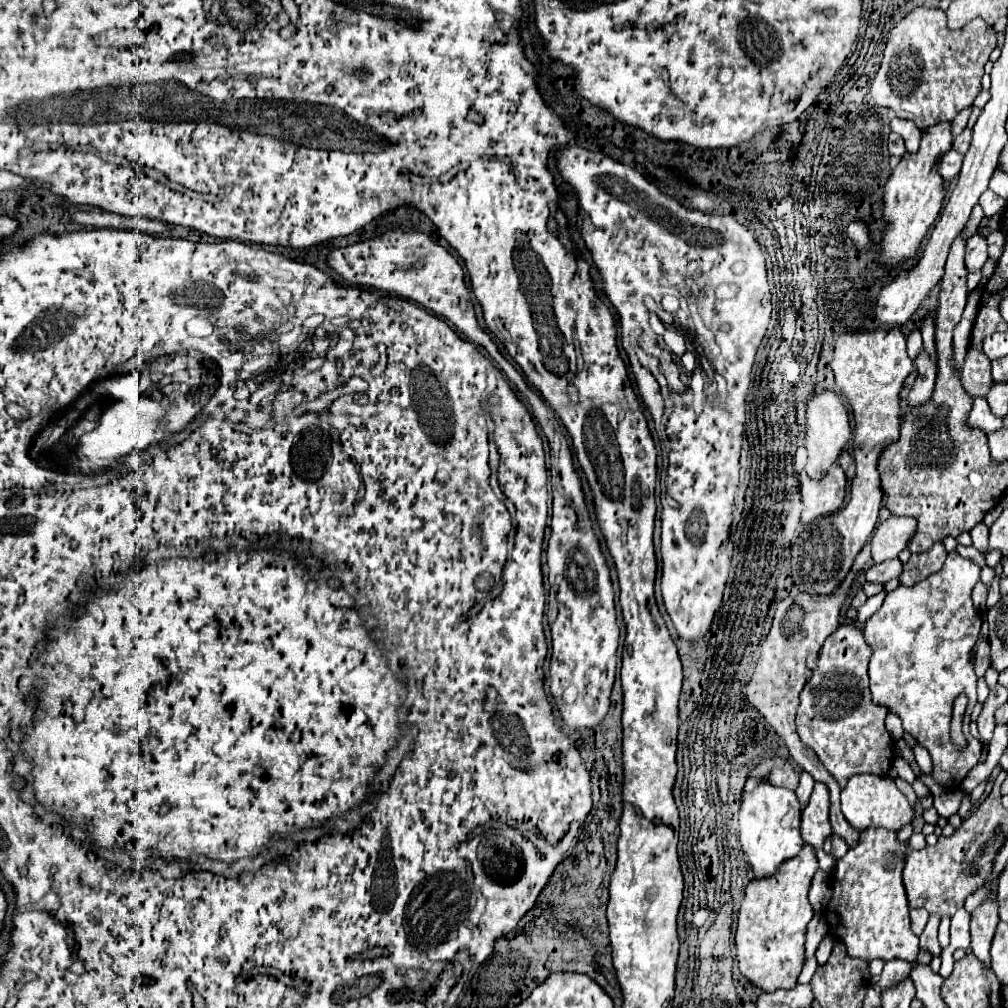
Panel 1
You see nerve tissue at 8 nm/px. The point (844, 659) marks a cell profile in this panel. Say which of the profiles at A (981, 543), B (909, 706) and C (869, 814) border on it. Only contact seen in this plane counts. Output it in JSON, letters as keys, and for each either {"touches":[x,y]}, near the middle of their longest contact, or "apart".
{"A":"apart","B":{"touches":[868,674]},"C":{"touches":[863,773]}}

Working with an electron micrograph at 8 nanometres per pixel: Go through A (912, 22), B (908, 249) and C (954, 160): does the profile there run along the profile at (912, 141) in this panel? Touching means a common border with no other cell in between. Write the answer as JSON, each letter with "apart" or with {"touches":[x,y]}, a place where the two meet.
{"A":{"touches":[908,119]},"B":{"touches":[918,145]},"C":"apart"}

